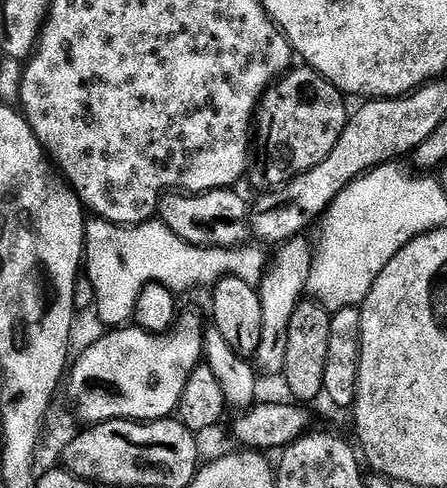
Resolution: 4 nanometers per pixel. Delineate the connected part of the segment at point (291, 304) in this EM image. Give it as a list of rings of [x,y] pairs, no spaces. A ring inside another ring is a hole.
[[[295,237],[280,243],[278,250],[280,252],[273,257],[269,267],[267,264],[258,283],[262,309],[258,358],[260,357],[264,363],[272,363],[275,359],[277,362],[281,358],[282,340],[285,338],[290,325],[290,317],[294,313],[296,304],[305,294],[308,285],[314,247],[311,242],[308,244],[304,237]]]

